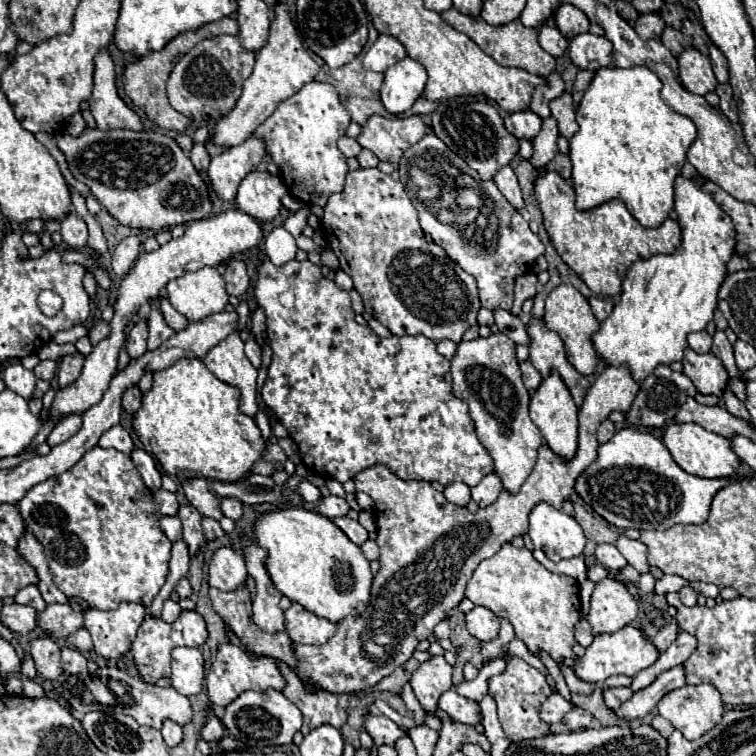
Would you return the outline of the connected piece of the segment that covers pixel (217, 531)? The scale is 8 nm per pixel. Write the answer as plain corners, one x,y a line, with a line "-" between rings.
202,518
202,530
204,530
204,536
208,540
214,540
214,538
224,536
224,530
222,530
220,522
218,520
212,520
212,518

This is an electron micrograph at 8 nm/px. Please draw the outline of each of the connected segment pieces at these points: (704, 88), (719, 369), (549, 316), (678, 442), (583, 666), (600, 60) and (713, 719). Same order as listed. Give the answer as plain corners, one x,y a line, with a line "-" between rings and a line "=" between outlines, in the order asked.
686,48
678,56
678,70
684,88
692,94
704,96
706,92
712,92
718,84
708,56
700,54
696,48
=
692,348
684,350
684,374
694,382
700,394
720,396
728,384
728,372
724,364
712,354
698,354
=
560,284
556,286
550,296
546,298
546,314
544,314
544,322
550,330
554,330
566,348
566,356
568,362
582,374
582,376
590,376
596,370
598,364
598,354
592,346
592,336
600,330
600,322
596,320
596,316
590,310
588,300
572,286
572,284
=
670,424
664,430
664,444
670,450
674,462
688,474
702,476
702,478
722,478
722,476
732,476
738,472
742,462
738,456
732,452
728,438
708,432
698,424
=
624,626
622,630
618,630
614,634
596,636
594,642
586,648
586,654
582,658
578,658
576,662
574,660
564,660
564,662
576,670
576,676
600,686
612,674
624,674
630,678
636,676
636,672
648,668
648,664
654,664
658,660
658,656
660,656
660,652
656,652
656,648
652,648
652,644
648,644
648,640
644,640
644,632
640,632
640,628
=
592,32
578,34
570,40
568,54
572,62
582,70
598,70
602,66
612,66
612,42
606,36
596,36
=
710,684
682,686
658,702
658,714
680,730
688,740
698,740
712,730
724,714
720,692

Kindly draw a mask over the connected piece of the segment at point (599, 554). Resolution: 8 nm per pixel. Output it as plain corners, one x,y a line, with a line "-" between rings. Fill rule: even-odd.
598,544
594,556
598,558
598,562
600,562
604,568
608,568
608,570
612,570
612,572
616,572
616,570
620,570
620,568
624,568
624,566
628,564
628,562
624,560
624,556
616,550
614,544

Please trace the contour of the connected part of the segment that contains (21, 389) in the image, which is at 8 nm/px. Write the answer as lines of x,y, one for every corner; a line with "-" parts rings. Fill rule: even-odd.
12,364
4,370
4,382
10,390
20,394
24,400
32,398
32,392
36,388
36,376
32,370
22,368
22,364

